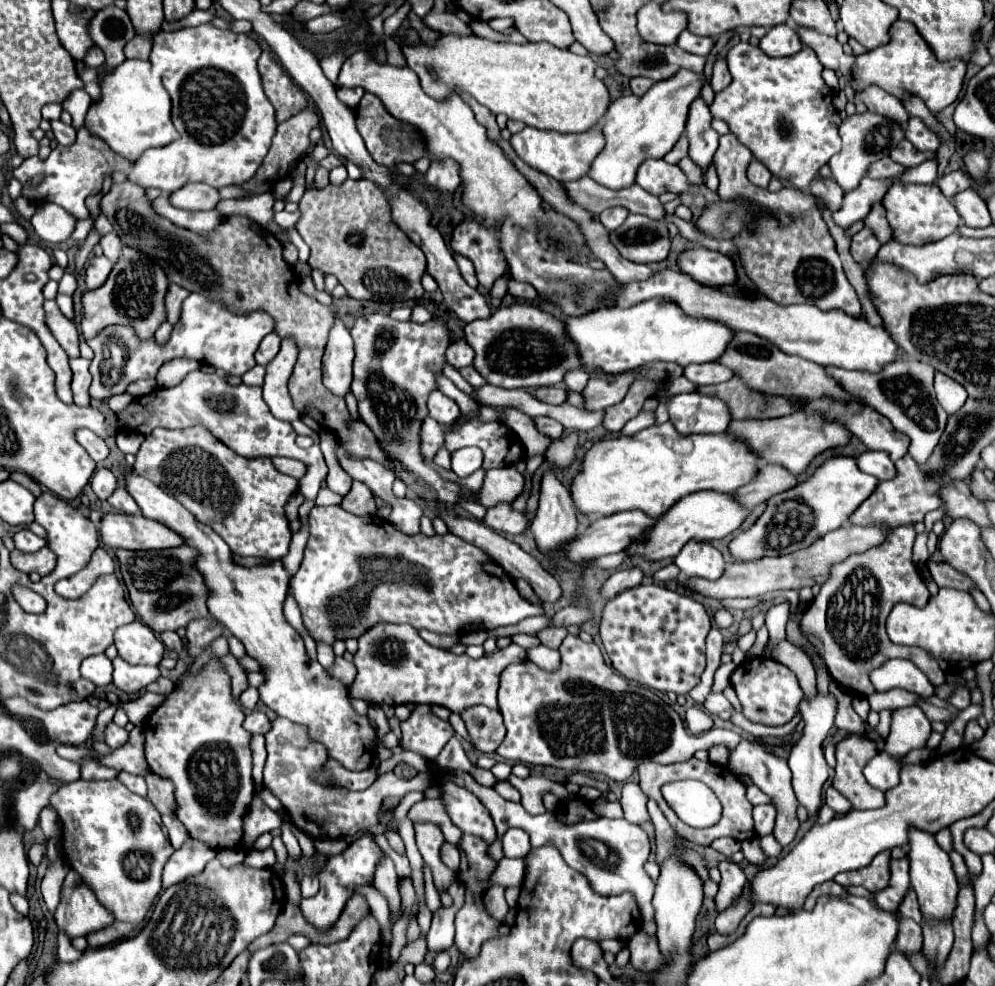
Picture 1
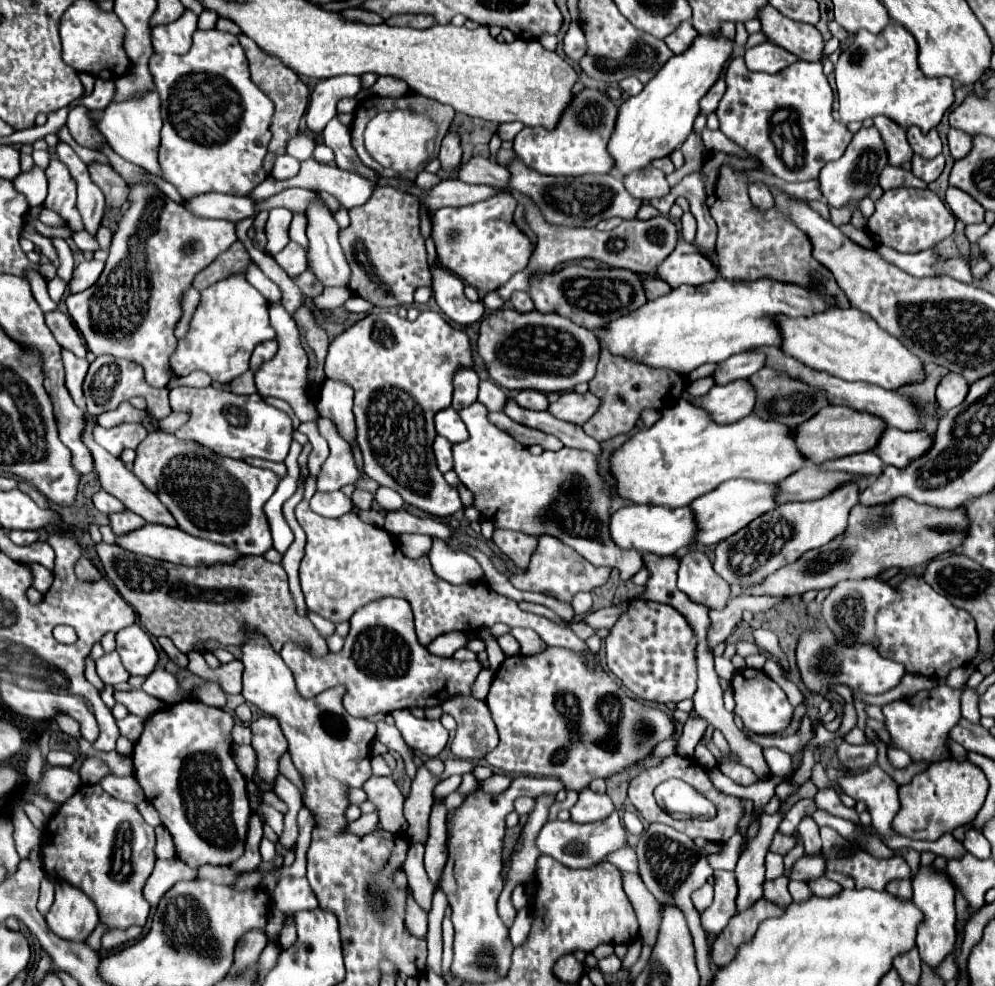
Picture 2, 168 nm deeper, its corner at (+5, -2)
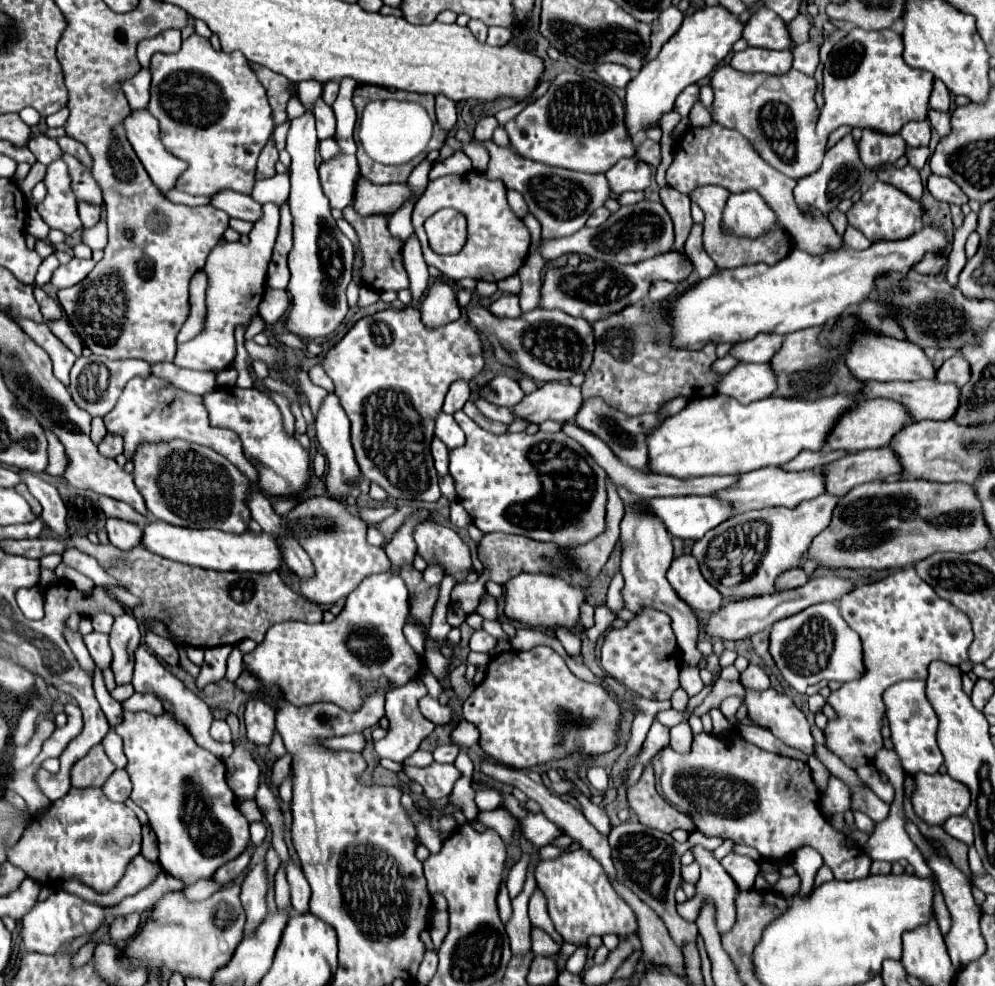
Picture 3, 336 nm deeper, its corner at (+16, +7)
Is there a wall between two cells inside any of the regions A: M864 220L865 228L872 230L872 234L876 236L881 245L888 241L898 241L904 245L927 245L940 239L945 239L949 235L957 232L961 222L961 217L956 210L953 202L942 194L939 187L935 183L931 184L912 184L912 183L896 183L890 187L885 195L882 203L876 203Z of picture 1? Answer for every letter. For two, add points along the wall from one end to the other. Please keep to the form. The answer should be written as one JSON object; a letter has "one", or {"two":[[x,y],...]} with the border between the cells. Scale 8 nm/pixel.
{"A":{"two":[[882,203],[887,223],[893,233],[893,240]]}}

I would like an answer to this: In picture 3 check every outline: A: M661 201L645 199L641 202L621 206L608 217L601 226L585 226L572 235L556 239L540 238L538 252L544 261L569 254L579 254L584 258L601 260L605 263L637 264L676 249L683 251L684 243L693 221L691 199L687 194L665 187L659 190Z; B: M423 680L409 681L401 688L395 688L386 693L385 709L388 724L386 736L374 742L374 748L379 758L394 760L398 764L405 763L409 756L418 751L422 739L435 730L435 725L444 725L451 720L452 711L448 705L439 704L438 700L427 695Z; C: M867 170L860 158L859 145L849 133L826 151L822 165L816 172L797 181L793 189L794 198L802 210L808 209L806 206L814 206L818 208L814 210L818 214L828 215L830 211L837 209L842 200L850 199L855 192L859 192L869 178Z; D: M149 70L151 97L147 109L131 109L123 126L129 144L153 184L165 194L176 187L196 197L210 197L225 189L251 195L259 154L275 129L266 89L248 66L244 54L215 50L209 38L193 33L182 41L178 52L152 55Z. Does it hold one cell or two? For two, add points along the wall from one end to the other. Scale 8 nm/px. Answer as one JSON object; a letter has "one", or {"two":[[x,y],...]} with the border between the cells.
{"A":{"two":[[661,201],[672,222],[673,248]]},"B":{"two":[[426,695],[424,694],[418,700],[417,706],[435,724]]},"C":"one","D":{"two":[[147,109],[157,119],[161,143],[186,165],[175,181],[175,186]]}}

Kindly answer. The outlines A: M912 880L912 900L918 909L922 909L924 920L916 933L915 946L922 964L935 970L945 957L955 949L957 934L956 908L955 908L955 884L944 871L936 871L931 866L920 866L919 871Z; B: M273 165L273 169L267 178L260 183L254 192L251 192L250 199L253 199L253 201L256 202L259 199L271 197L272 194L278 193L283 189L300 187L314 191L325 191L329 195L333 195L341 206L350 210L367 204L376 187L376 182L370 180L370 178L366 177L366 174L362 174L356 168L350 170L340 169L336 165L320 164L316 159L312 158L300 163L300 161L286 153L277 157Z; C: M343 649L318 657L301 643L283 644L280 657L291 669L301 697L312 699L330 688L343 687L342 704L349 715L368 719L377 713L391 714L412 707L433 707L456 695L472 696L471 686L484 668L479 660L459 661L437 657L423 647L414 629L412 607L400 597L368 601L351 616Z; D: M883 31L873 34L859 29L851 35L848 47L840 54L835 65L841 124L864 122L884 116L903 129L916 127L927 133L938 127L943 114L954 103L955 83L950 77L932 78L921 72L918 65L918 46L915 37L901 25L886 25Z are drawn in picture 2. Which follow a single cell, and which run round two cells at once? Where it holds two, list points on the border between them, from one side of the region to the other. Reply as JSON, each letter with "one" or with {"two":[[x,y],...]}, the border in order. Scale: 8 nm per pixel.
{"A":"one","B":{"two":[[301,163],[299,170],[293,176],[284,180],[278,180],[269,175]]},"C":"one","D":"one"}

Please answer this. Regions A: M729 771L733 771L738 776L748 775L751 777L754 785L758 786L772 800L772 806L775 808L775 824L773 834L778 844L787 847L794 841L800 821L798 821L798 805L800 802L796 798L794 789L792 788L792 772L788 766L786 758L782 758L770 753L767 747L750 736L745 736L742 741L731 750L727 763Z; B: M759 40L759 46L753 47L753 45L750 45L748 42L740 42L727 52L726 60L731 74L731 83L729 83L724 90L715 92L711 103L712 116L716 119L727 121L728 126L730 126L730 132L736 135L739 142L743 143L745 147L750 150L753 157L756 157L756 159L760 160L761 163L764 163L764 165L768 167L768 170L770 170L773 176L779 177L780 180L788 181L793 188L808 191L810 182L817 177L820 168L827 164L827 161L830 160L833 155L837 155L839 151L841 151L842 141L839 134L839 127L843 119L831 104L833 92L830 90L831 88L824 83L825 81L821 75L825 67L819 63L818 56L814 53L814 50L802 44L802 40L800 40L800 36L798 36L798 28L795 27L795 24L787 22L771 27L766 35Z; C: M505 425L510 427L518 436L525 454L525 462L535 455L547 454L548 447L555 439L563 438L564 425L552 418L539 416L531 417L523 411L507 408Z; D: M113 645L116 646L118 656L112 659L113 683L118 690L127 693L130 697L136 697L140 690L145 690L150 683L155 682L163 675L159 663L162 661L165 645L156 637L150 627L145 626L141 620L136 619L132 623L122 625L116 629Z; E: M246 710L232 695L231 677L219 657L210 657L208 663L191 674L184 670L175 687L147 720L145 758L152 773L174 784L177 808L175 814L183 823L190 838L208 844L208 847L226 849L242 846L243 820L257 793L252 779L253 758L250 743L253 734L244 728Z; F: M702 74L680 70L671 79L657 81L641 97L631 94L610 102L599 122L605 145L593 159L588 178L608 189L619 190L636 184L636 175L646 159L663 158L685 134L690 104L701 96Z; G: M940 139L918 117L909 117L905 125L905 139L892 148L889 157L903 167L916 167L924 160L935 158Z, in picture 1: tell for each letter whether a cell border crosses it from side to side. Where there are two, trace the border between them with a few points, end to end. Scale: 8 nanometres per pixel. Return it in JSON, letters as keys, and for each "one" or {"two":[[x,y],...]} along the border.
{"A":"one","B":{"two":[[803,45],[793,54],[787,56],[772,56],[759,46]]},"C":{"two":[[535,417],[535,424],[554,439]]},"D":{"two":[[118,656],[121,656],[130,664],[158,666]]},"E":"one","F":"one","G":{"two":[[905,137],[915,148],[934,153]]}}

